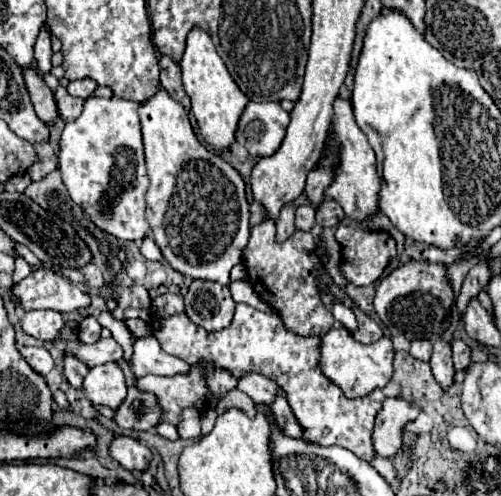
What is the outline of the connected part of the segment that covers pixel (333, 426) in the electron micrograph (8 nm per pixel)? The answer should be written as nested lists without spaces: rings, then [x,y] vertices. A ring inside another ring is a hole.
[[[236,304],[235,316],[231,324],[219,332],[207,332],[201,326],[195,326],[185,312],[173,314],[169,318],[161,318],[160,329],[153,335],[166,353],[171,353],[189,364],[187,374],[175,376],[155,376],[147,374],[137,380],[137,388],[141,392],[151,392],[157,396],[157,404],[161,408],[163,420],[171,424],[179,424],[181,412],[185,408],[197,408],[205,412],[207,408],[207,382],[205,382],[205,366],[213,366],[217,370],[227,370],[233,376],[241,378],[247,374],[263,374],[279,384],[285,392],[287,402],[303,426],[309,442],[319,442],[323,446],[341,446],[355,452],[363,460],[371,460],[375,450],[371,446],[371,430],[375,424],[375,414],[383,402],[383,392],[373,390],[363,398],[349,400],[343,396],[339,386],[331,380],[323,378],[319,370],[319,338],[303,338],[285,328],[283,320],[277,314],[265,314],[249,304]]]

